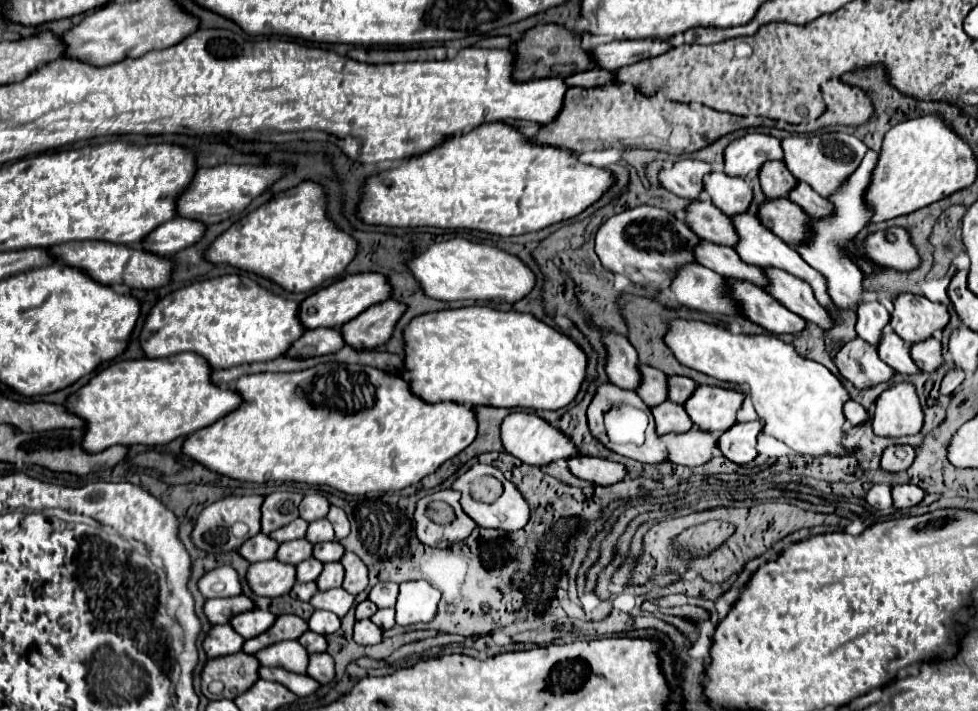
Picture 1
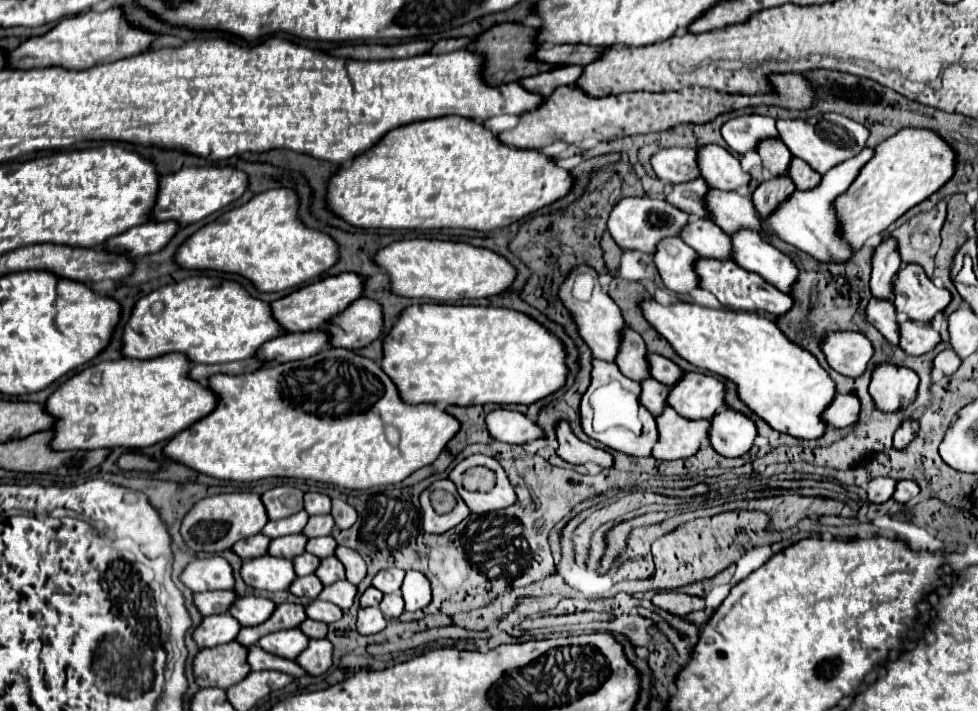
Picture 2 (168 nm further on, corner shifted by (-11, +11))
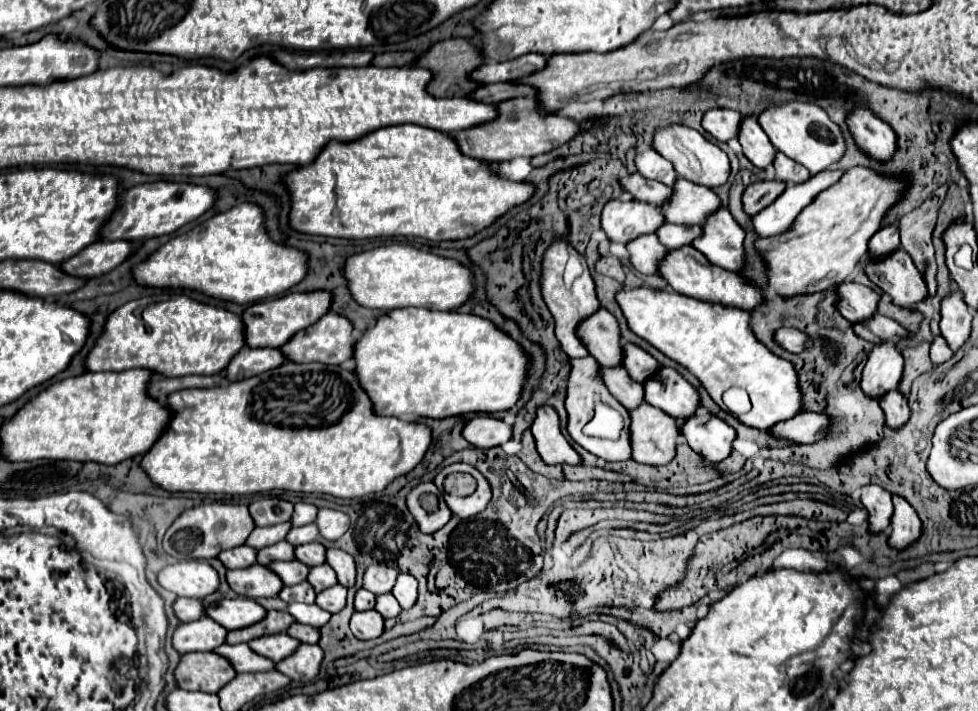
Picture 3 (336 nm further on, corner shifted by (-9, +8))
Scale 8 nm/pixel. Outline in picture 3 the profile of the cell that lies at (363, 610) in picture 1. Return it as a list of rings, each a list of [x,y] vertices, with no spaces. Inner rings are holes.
[[[359,589],[355,595],[355,609],[357,611],[367,611],[375,607],[375,595],[367,589]]]

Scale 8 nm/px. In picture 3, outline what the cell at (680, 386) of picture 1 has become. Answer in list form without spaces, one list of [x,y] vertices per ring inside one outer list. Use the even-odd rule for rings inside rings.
[[[627,343],[623,353],[625,353],[623,367],[631,375],[631,379],[635,379],[637,383],[645,383],[661,367],[653,355],[649,355],[645,349],[641,349],[637,345]]]

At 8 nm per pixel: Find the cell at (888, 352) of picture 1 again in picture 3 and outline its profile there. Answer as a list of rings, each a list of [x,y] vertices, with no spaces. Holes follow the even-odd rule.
[[[845,283],[841,285],[841,313],[851,323],[863,323],[877,313],[879,295],[859,283]]]

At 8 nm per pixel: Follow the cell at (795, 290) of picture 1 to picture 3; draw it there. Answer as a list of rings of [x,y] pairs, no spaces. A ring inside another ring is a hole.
[[[721,207],[703,225],[703,235],[693,241],[693,247],[721,269],[741,271],[745,267],[745,231],[733,219],[727,207]]]

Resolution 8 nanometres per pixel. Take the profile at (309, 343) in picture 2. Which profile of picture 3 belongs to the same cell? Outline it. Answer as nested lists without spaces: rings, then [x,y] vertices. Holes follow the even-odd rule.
[[[245,347],[241,349],[241,353],[237,353],[237,357],[233,357],[233,361],[229,363],[227,369],[227,377],[229,381],[237,381],[237,379],[245,379],[245,377],[253,377],[257,373],[275,369],[279,365],[283,365],[287,361],[287,357],[283,355],[281,349],[251,349]]]

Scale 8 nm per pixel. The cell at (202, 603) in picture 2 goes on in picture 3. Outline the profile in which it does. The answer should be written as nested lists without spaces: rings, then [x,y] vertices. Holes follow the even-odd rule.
[[[179,597],[173,605],[175,609],[175,615],[187,623],[187,621],[195,621],[195,619],[201,619],[205,615],[205,607],[203,607],[203,601],[201,599],[187,599],[187,597]]]

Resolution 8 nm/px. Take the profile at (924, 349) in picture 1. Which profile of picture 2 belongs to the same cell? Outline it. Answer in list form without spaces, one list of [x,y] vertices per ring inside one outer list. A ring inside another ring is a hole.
[[[911,320],[899,324],[899,346],[911,356],[921,356],[929,352],[939,340],[939,334],[931,326],[917,324]]]

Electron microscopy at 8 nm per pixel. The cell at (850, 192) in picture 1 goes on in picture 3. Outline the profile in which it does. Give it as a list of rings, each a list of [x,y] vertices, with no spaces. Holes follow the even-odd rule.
[[[843,169],[821,171],[811,177],[811,181],[801,185],[789,185],[781,197],[777,197],[767,209],[753,217],[753,227],[759,237],[775,237],[789,231],[797,215],[809,205],[821,191],[829,189],[843,177]]]

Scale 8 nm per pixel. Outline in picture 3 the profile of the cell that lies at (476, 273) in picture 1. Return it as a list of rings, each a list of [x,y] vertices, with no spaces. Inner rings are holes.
[[[393,243],[393,245],[383,245],[375,247],[363,253],[355,253],[347,259],[347,269],[345,277],[349,281],[349,289],[353,293],[353,299],[369,309],[399,309],[399,307],[425,307],[431,311],[451,311],[461,307],[465,301],[471,299],[475,291],[475,277],[473,269],[469,265],[463,265],[457,259],[451,257],[441,257],[429,251],[421,251],[417,247],[411,247],[409,243]]]

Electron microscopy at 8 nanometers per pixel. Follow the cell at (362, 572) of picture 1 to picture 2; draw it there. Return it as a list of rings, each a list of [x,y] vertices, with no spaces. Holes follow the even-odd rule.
[[[337,546],[335,548],[335,556],[345,566],[345,574],[347,574],[347,580],[351,584],[359,584],[365,578],[365,574],[367,574],[365,562],[363,562],[363,558],[355,550],[349,550],[345,546]]]

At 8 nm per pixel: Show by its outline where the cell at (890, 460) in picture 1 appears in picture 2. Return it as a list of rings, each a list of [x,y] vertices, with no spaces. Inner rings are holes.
[[[905,420],[905,422],[901,422],[901,426],[897,428],[897,432],[895,432],[895,438],[893,438],[893,446],[895,448],[905,448],[913,438],[915,438],[915,434],[919,432],[919,422],[917,420]]]

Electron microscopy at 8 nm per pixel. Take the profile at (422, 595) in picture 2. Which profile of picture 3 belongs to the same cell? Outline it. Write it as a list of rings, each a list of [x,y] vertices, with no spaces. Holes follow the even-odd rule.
[[[401,573],[397,577],[397,583],[395,583],[395,599],[399,601],[399,605],[403,609],[411,609],[417,601],[417,595],[419,595],[419,583],[413,575],[405,575]]]

